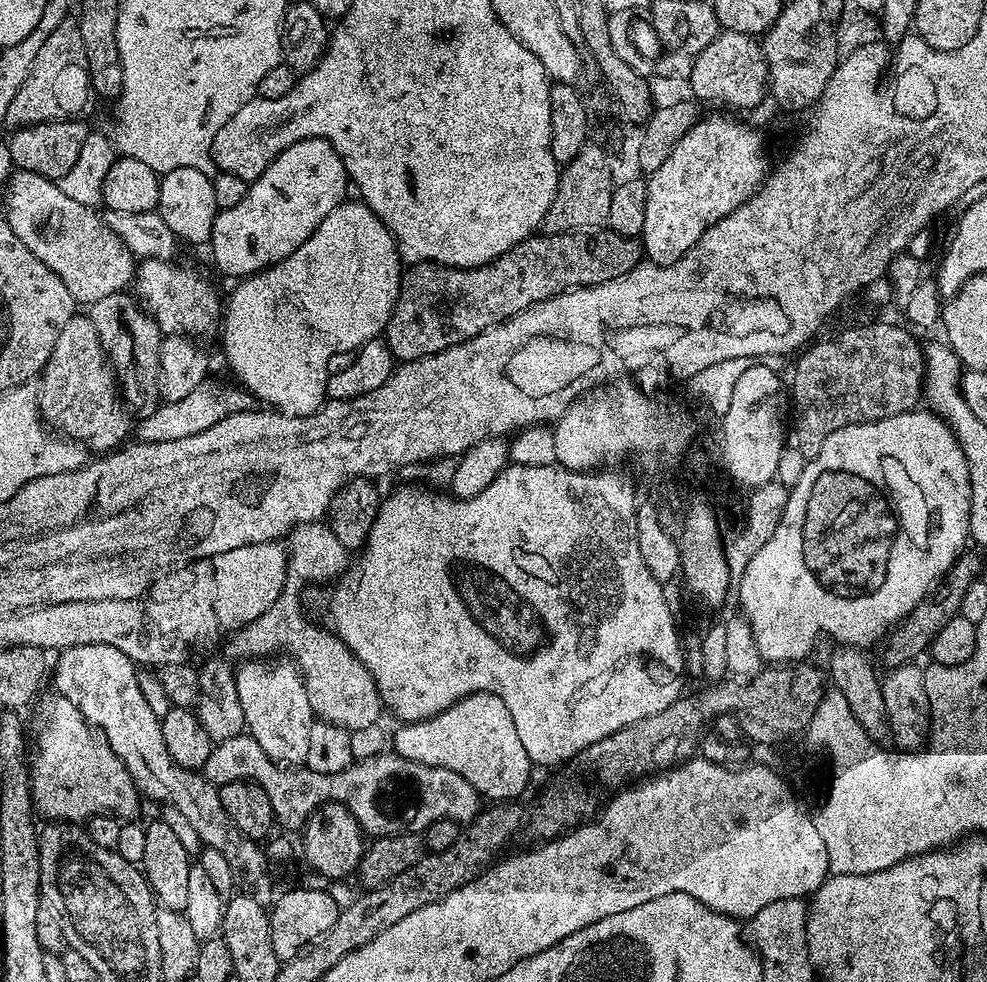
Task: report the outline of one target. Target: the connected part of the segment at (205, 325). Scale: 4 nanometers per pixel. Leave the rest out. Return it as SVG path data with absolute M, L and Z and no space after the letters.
M172 260L139 261L134 277L134 292L145 312L160 327L161 333L170 336L217 335L222 324L222 300L216 297L212 284L204 276L199 276L192 268L176 264Z

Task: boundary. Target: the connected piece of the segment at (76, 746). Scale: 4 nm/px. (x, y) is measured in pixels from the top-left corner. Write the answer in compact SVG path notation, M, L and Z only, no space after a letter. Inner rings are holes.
M57 695L44 708L44 721L40 724L40 753L30 764L32 802L41 817L52 822L87 822L93 816L111 814L117 818L132 818L140 808L142 797L126 766L110 750L108 741L94 731L84 715L62 695Z

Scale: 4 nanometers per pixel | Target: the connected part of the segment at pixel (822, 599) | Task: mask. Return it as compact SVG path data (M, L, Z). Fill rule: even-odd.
M931 410L920 411L908 411L869 424L842 426L841 429L834 430L822 442L817 456L805 463L795 484L791 485L780 524L770 540L754 554L738 579L739 611L748 621L754 634L754 642L758 642L758 654L765 665L779 666L807 661L820 632L833 636L837 645L867 646L866 644L872 644L875 640L883 641L889 631L904 621L918 606L918 602L922 602L922 598L947 577L948 571L956 564L956 559L965 551L964 543L969 543L970 540L970 466L966 466L966 454L962 454L962 446L956 441L956 435L947 422Z

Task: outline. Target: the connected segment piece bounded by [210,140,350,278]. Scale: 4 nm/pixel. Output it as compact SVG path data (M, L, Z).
M294 142L294 146L282 150L282 154L262 170L257 180L249 183L246 198L242 198L238 206L217 211L210 241L217 270L243 278L282 262L282 258L294 254L294 250L314 234L326 214L345 203L348 188L348 171L330 142Z

